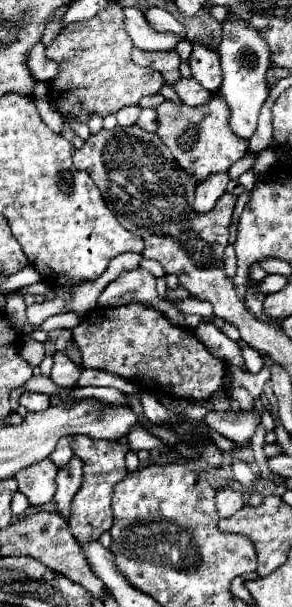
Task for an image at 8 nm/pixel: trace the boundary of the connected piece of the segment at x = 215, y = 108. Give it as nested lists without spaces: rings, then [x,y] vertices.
[[[215,92],[211,100],[205,106],[191,108],[187,104],[175,104],[171,100],[165,100],[157,112],[157,136],[163,140],[163,144],[173,152],[175,160],[181,168],[191,170],[199,180],[205,180],[209,174],[215,172],[227,172],[231,164],[235,164],[239,158],[245,156],[249,150],[249,144],[243,144],[239,136],[235,136],[229,126],[229,112],[227,104],[223,104],[223,96]]]

